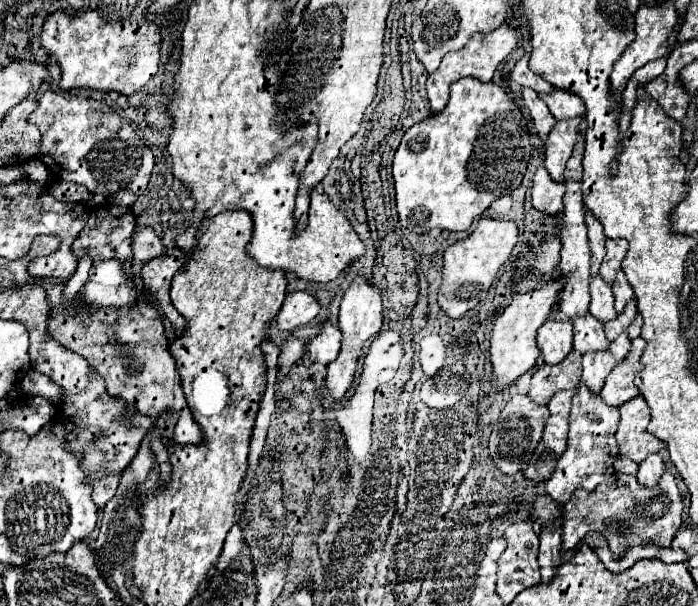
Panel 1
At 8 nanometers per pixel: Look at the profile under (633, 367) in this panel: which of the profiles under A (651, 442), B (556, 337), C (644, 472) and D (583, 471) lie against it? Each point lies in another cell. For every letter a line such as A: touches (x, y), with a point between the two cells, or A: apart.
A: touches (628, 400)
B: apart
C: apart
D: touches (606, 402)

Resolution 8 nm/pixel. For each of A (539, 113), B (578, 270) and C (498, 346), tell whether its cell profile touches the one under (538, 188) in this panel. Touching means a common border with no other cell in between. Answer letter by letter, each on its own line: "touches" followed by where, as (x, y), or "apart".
A: apart
B: touches (562, 197)
C: apart

